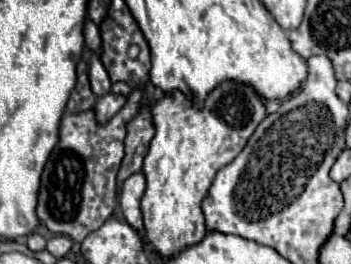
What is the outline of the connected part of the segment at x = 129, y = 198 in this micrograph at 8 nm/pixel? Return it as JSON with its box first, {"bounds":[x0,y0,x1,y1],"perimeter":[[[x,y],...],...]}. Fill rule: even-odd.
{"bounds":[120,173,144,233],"perimeter":[[[134,173],[134,177],[128,177],[124,181],[122,187],[122,195],[120,195],[120,209],[124,219],[128,221],[128,225],[132,229],[136,229],[138,233],[144,231],[144,223],[142,223],[142,213],[140,213],[140,197],[142,197],[142,173]]]}

